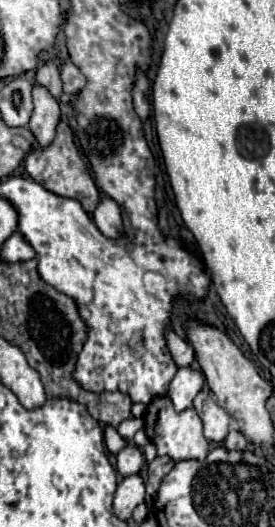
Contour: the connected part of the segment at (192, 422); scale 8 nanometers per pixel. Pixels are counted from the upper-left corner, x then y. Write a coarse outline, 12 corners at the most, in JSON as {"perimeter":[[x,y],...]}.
{"perimeter":[[148,404],[146,434],[160,456],[204,460],[210,442],[194,408]]}

